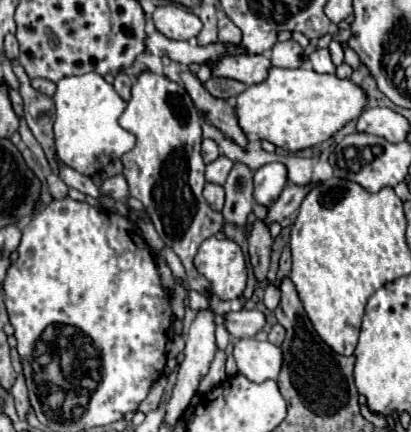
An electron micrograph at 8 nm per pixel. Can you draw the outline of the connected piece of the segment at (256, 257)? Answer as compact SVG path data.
M262 219L254 221L246 241L248 241L248 253L250 253L250 263L254 267L254 275L258 281L262 281L266 279L266 273L268 273L272 241L274 241L268 225Z

